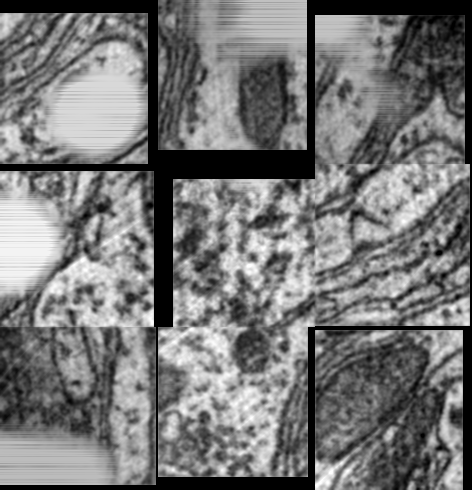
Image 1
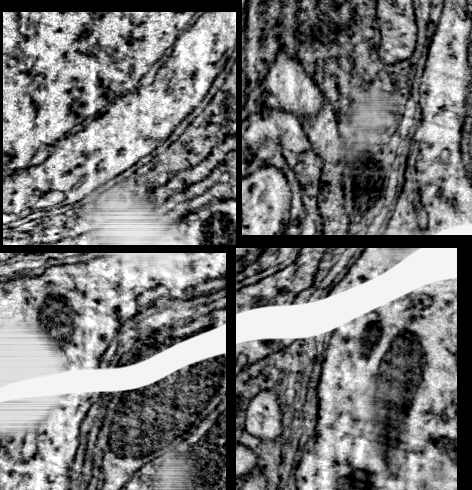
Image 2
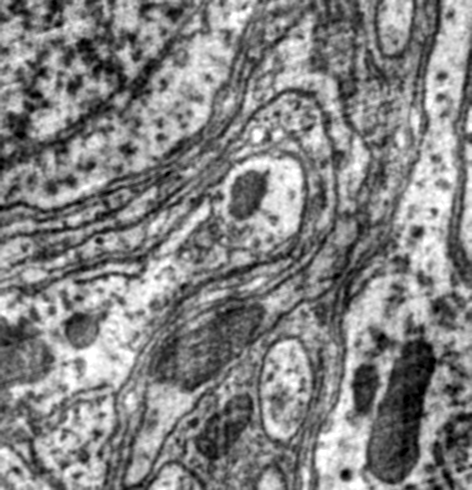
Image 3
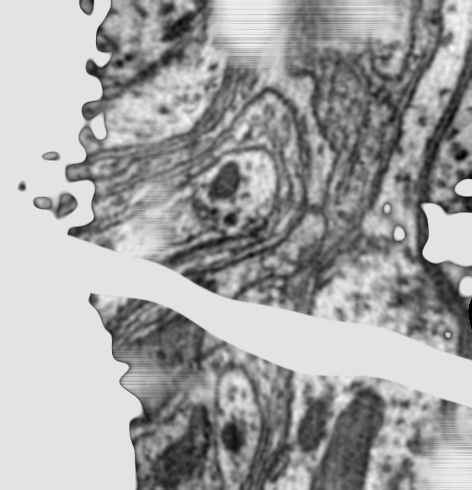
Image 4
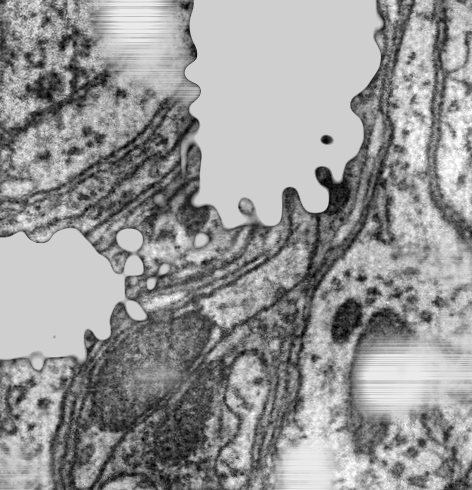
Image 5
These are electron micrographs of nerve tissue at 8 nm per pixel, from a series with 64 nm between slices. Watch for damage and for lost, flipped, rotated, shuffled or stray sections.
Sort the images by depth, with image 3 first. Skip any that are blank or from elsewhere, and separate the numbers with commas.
3, 4, 1, 5, 2

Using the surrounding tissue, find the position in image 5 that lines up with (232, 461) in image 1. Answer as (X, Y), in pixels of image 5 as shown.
(19, 433)

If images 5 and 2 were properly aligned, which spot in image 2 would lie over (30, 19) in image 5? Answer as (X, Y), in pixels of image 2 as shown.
(58, 31)

